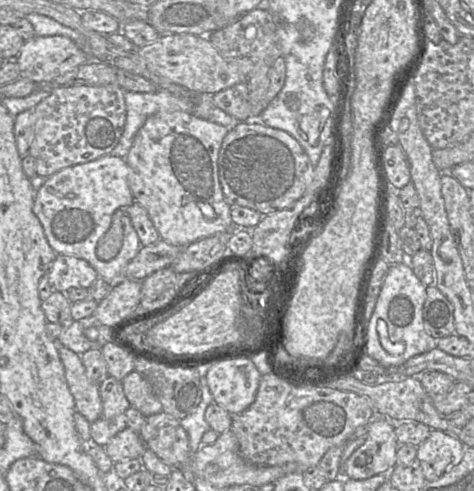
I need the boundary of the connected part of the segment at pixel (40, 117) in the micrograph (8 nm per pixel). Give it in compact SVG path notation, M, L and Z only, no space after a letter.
M117 84L53 88L34 108L34 138L29 153L35 159L37 175L48 178L64 168L110 155L125 127L125 92Z

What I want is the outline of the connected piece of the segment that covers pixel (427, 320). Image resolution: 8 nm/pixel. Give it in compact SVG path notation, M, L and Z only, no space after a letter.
M435 285L426 287L423 321L426 332L435 340L455 333L454 307Z

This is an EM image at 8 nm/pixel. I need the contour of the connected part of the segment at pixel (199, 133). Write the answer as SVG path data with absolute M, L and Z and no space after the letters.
M159 112L147 118L134 137L125 158L129 167L128 184L134 200L146 210L160 239L177 247L186 247L234 226L219 181L218 156L224 137L231 128L192 114Z

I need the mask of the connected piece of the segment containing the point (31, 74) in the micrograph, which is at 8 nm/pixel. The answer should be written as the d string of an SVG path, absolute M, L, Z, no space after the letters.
M45 36L26 41L19 54L13 60L19 67L19 78L27 78L36 84L50 83L54 79L61 77L89 61L87 54L82 51L77 44L65 36Z

